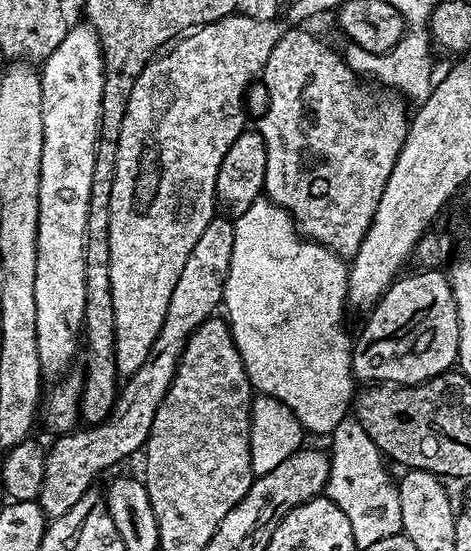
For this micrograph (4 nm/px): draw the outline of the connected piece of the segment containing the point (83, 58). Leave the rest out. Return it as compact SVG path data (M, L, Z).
M74 23L69 33L55 46L55 50L48 56L39 68L41 74L41 101L43 102L43 158L41 159L41 177L39 178L39 222L37 223L37 257L35 258L35 330L37 331L37 349L41 371L46 377L61 378L70 371L69 363L73 355L79 352L79 337L85 323L85 231L87 230L87 214L89 213L89 199L91 198L91 182L95 174L97 161L97 141L101 135L101 103L105 89L105 59L101 53L101 43L95 29L88 23Z

